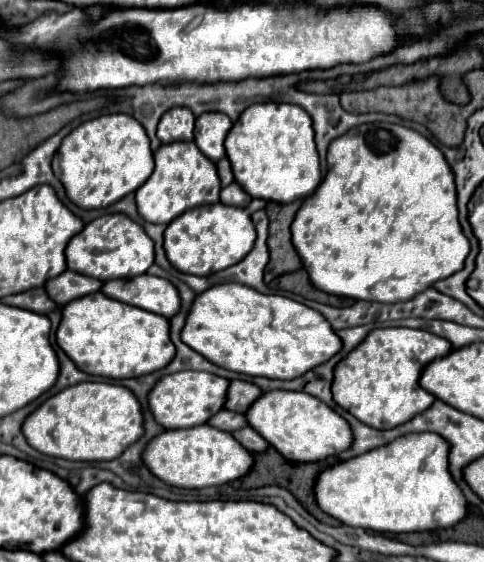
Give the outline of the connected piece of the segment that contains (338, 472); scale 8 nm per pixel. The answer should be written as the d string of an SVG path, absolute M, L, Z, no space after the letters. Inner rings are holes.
M408 434L386 446L340 462L318 476L318 506L346 526L374 532L424 532L452 528L468 514L468 502L450 476L450 444L438 434Z

